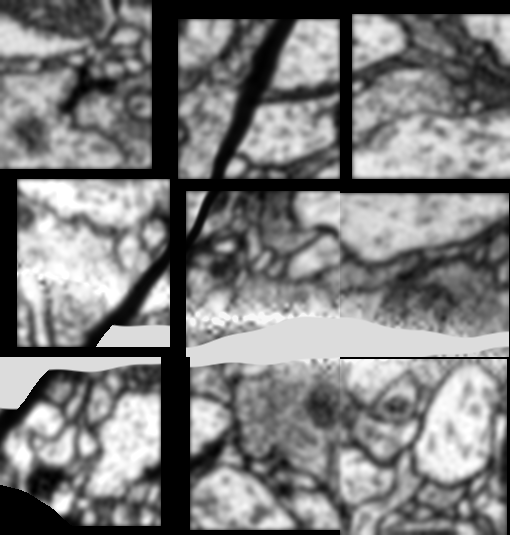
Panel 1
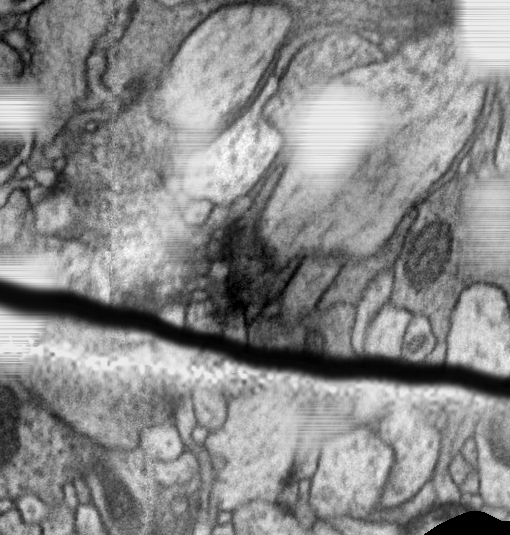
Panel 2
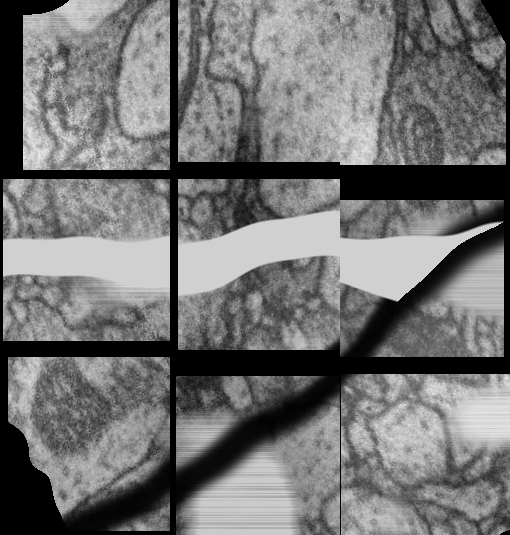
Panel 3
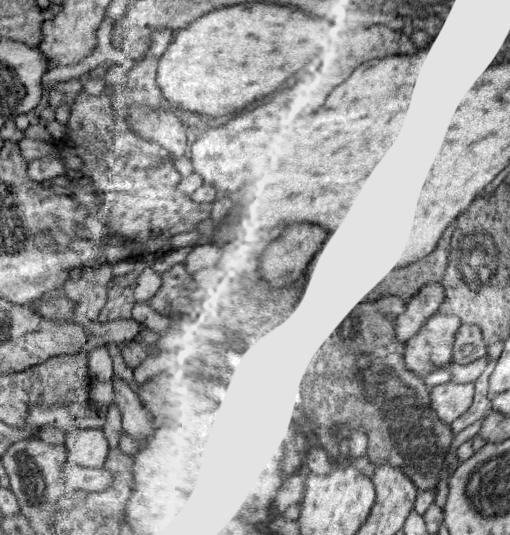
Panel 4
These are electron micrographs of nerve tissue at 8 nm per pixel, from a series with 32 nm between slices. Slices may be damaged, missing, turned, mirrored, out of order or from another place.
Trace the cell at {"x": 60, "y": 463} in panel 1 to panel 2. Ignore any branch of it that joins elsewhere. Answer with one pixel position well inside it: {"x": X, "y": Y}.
{"x": 186, "y": 467}

